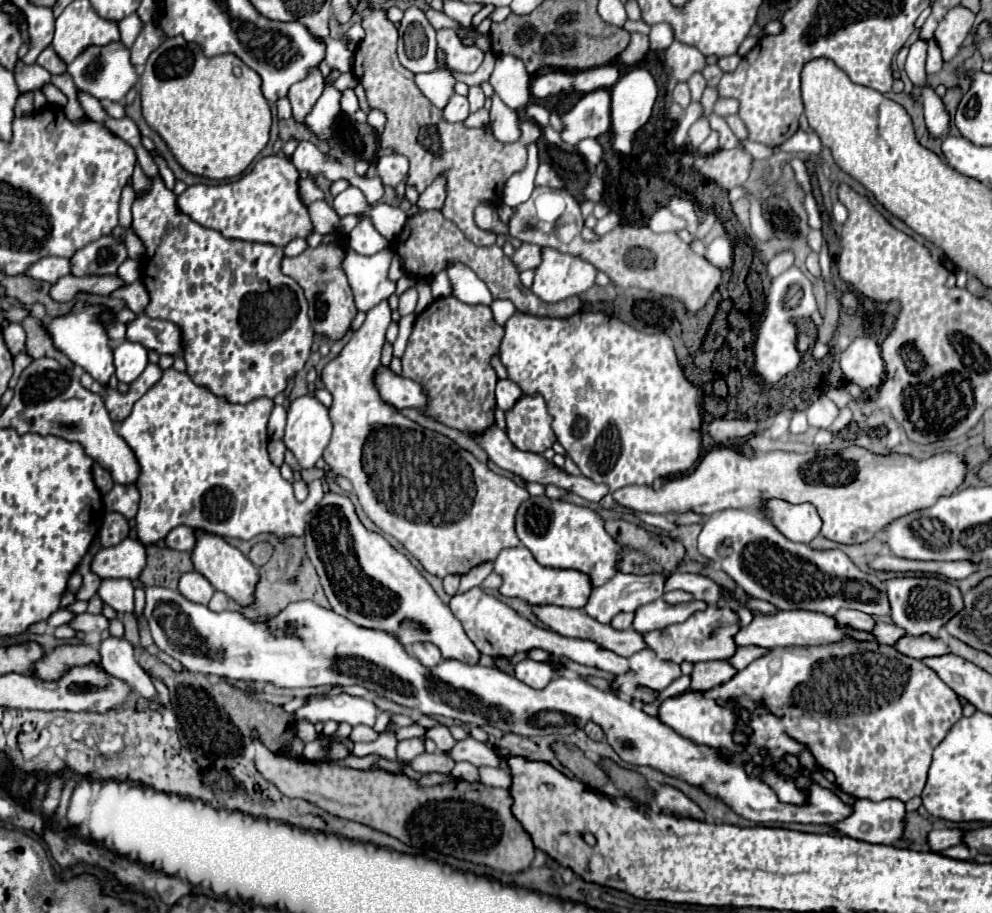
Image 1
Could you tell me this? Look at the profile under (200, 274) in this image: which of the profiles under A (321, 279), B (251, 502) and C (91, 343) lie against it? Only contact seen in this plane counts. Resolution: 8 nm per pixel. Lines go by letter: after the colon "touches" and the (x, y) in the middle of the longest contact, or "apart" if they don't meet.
A: touches (301, 289)
B: touches (223, 396)
C: apart

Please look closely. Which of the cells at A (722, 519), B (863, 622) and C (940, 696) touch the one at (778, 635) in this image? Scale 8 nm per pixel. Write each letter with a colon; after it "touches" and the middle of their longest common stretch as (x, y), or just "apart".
A: touches (808, 610)
B: touches (850, 625)
C: touches (824, 644)

